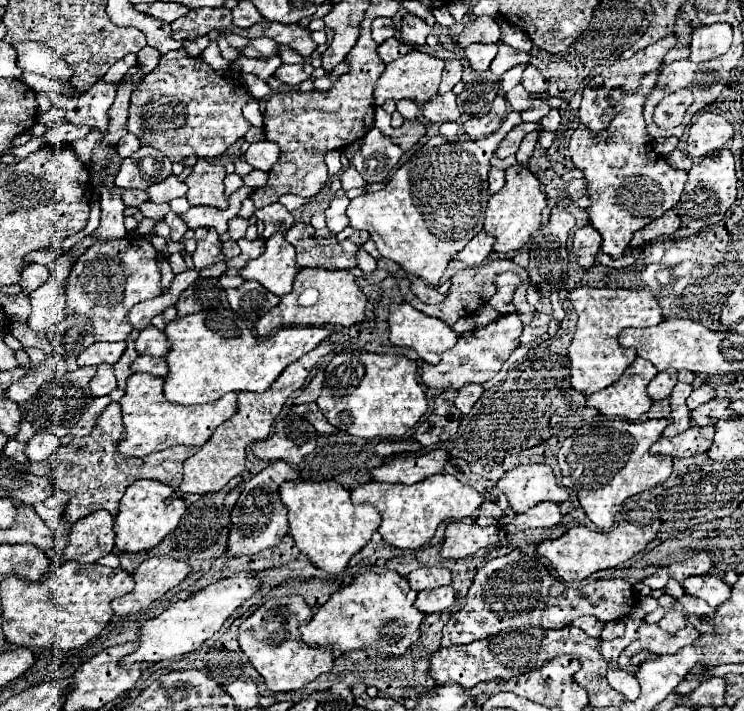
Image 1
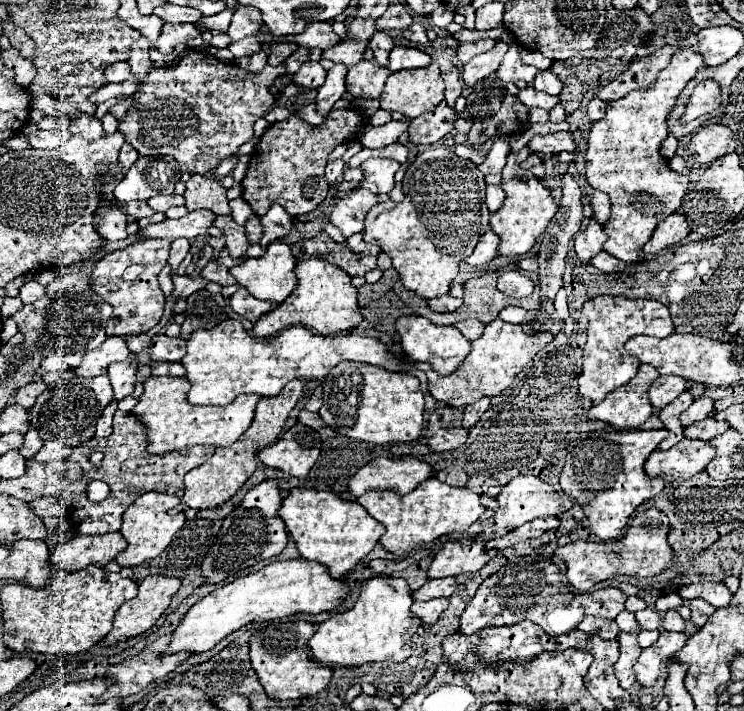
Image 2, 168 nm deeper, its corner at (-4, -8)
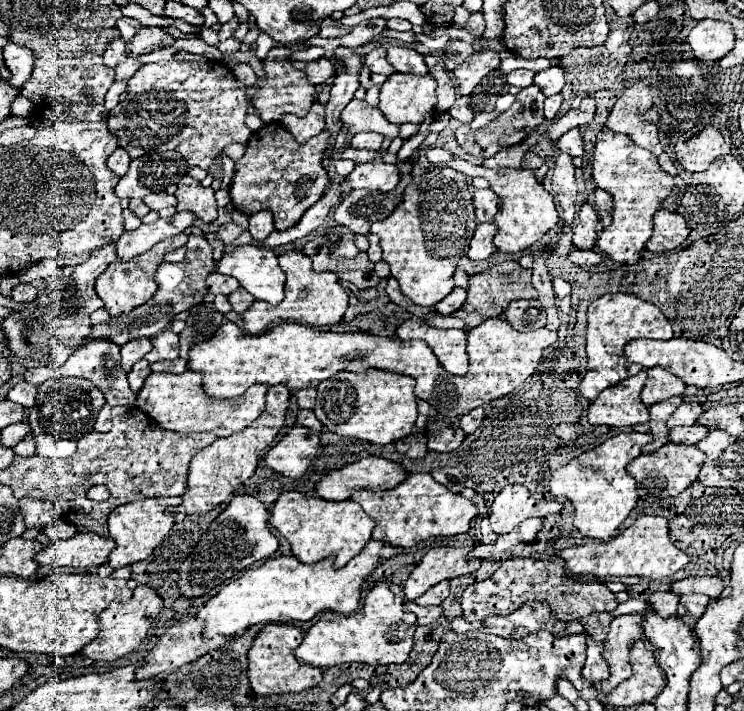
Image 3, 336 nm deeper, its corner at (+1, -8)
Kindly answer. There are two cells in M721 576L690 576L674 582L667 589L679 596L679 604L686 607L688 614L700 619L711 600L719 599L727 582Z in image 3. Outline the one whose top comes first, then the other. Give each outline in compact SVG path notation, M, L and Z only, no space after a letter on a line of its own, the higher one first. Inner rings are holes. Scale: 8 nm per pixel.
M690 576L674 582L667 589L677 596L700 593L709 596L711 600L719 599L727 582L721 576Z
M700 593L679 596L679 604L685 606L686 610L688 610L688 614L692 615L693 618L696 619L702 617L709 602L711 602L709 596Z

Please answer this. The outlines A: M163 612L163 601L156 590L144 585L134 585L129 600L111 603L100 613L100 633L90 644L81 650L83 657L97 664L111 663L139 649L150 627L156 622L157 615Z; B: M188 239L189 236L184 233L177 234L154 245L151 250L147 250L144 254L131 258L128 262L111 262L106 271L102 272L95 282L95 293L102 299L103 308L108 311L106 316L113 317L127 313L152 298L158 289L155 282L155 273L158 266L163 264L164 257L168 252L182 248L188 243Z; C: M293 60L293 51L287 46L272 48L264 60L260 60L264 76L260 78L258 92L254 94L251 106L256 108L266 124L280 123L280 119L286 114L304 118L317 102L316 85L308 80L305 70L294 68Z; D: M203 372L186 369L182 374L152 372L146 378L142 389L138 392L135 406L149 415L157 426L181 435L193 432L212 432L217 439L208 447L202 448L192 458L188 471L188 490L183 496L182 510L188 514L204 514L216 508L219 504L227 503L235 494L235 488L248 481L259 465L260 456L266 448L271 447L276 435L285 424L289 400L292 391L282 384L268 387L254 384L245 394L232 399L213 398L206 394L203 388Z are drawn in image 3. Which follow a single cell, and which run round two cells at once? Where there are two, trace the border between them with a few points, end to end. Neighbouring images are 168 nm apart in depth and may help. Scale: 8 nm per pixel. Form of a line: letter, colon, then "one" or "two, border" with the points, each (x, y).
A: one
B: one
C: one
D: two, border (269, 387), (263, 409), (248, 425), (229, 435), (217, 437)

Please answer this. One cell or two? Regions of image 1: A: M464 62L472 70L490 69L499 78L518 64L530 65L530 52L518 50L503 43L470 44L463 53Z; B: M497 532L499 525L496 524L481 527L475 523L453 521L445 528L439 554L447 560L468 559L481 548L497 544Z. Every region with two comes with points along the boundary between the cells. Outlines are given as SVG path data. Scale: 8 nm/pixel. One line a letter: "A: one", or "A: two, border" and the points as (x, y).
A: two, border (498, 43), (496, 54), (489, 64), (490, 68)
B: one

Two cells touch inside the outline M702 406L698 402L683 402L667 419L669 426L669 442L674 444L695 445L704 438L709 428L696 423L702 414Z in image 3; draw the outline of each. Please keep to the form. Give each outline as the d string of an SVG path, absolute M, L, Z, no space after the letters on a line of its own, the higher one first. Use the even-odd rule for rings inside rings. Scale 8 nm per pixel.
M683 402L667 419L669 429L677 426L694 426L698 416L702 414L702 409L698 402Z
M697 423L694 424L694 426L677 426L669 429L669 442L674 442L674 444L695 445L698 444L708 432L710 432L709 428Z

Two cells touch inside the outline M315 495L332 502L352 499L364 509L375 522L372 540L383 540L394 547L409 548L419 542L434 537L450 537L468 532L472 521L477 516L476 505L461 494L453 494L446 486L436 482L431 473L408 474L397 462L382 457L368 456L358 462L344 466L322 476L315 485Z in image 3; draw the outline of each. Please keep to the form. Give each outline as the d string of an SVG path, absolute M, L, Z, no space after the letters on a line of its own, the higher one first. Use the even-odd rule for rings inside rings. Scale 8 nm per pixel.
M368 456L322 476L315 485L315 495L332 502L349 500L355 490L383 491L396 488L407 471L397 462Z
M431 473L408 474L396 488L383 491L355 490L351 499L358 502L375 522L372 540L383 540L394 547L409 548L434 537L450 537L468 532L477 516L476 505L461 494L453 494L436 482Z

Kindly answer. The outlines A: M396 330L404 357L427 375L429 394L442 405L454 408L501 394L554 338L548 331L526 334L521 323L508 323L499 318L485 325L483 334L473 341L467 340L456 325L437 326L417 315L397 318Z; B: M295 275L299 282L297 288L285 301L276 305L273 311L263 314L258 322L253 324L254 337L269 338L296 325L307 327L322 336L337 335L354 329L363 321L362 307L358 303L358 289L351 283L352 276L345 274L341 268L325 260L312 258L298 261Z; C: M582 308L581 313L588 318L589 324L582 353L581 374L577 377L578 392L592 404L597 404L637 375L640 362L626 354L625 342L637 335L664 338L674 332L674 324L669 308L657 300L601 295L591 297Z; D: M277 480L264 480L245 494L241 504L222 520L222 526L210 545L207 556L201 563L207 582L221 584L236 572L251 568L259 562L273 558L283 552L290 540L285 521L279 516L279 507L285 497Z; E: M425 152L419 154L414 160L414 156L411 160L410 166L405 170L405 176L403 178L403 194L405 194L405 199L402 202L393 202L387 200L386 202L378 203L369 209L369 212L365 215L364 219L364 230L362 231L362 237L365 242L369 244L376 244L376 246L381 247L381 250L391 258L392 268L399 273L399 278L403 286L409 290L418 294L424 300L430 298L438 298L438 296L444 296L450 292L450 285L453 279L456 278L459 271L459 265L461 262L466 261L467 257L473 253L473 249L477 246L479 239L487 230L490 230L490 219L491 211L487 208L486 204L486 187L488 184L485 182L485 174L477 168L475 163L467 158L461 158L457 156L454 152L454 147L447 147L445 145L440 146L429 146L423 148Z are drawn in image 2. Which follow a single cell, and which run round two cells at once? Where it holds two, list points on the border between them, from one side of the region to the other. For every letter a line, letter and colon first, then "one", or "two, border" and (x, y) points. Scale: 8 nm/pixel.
A: two, border (471, 341), (469, 352), (447, 374), (438, 374), (425, 362), (413, 363)
B: one
C: one
D: one
E: one

